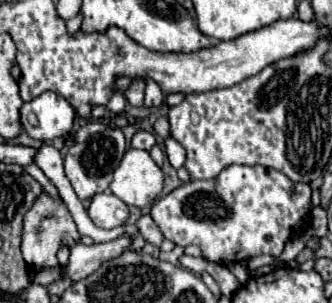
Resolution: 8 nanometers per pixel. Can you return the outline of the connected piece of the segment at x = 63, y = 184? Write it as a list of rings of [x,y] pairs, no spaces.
[[[42,145],[38,149],[38,153],[34,155],[34,163],[44,171],[44,175],[50,179],[50,183],[58,189],[60,199],[68,205],[68,209],[70,209],[70,213],[78,225],[80,235],[88,235],[96,243],[110,243],[112,239],[118,239],[120,235],[132,235],[132,247],[136,251],[140,251],[146,245],[146,239],[142,237],[142,233],[136,225],[120,225],[114,229],[100,229],[90,221],[82,201],[74,193],[74,189],[72,189],[72,185],[64,173],[64,161],[62,161],[62,155],[56,147]]]

